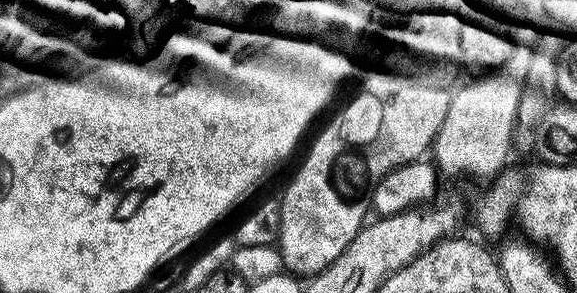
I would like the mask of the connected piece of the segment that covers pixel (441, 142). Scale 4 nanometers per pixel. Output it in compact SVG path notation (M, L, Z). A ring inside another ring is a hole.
M516 55L500 71L479 81L465 82L451 92L453 95L446 103L443 118L430 145L433 162L445 178L466 175L485 180L498 173L510 159L527 65L526 55Z

